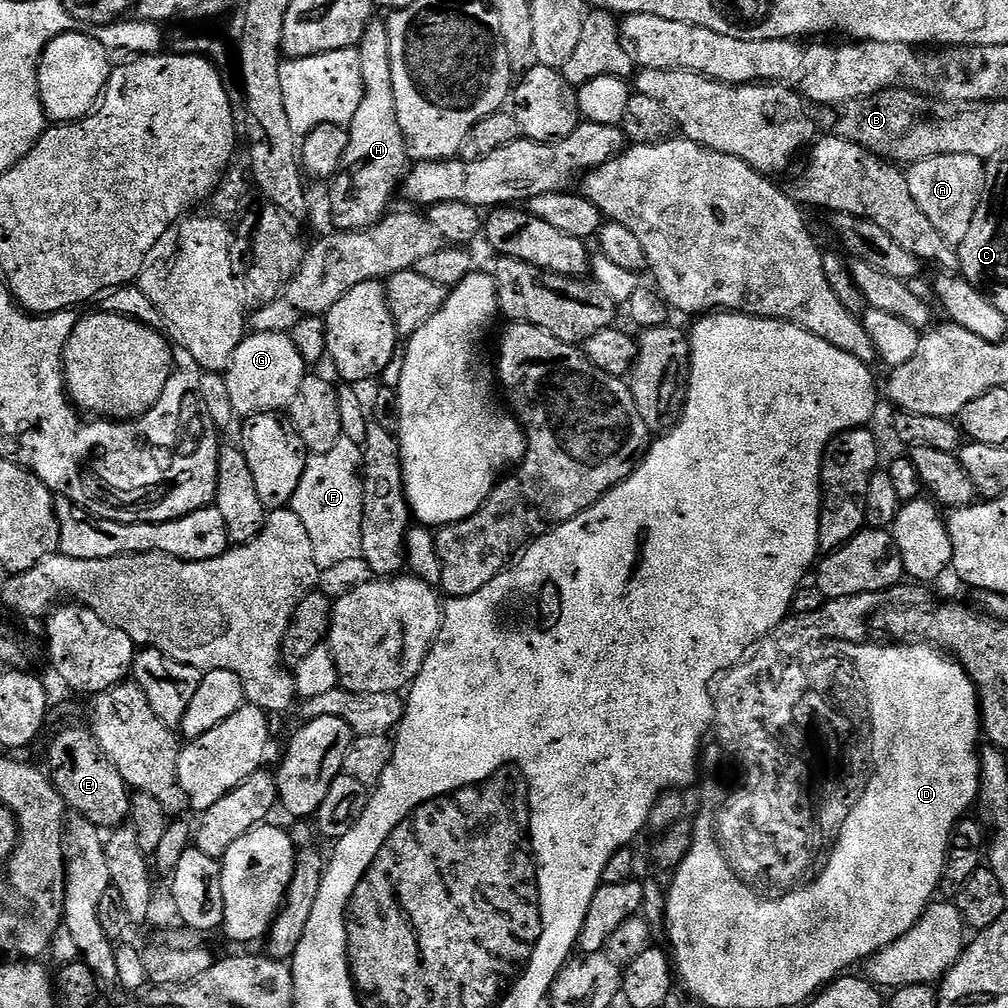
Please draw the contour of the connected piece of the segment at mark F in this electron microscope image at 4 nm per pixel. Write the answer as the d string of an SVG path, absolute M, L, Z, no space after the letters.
M345 436L326 454L308 456L301 482L290 505L302 519L314 547L315 566L324 571L339 562L361 557L362 506L364 505L363 449Z

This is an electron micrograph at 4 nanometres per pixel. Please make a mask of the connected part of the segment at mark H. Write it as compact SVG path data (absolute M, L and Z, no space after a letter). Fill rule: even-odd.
M373 19L366 26L362 34L358 51L361 58L362 82L364 83L364 97L358 106L358 114L354 114L352 123L348 128L348 145L346 154L340 163L340 170L331 181L330 198L344 198L344 230L366 228L376 223L381 216L389 211L388 203L392 195L397 195L398 185L406 172L406 165L410 156L406 151L404 135L398 126L398 110L394 102L394 74L390 70L390 34L387 23L383 19Z

